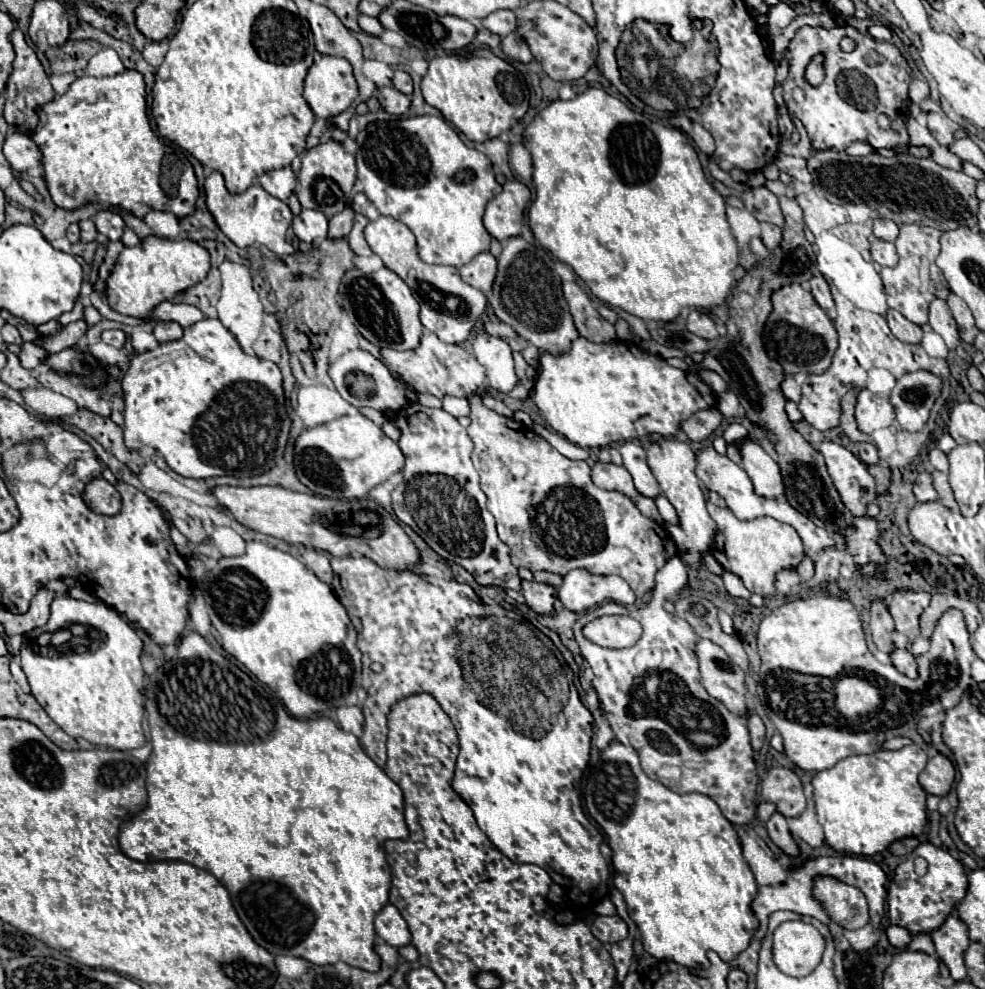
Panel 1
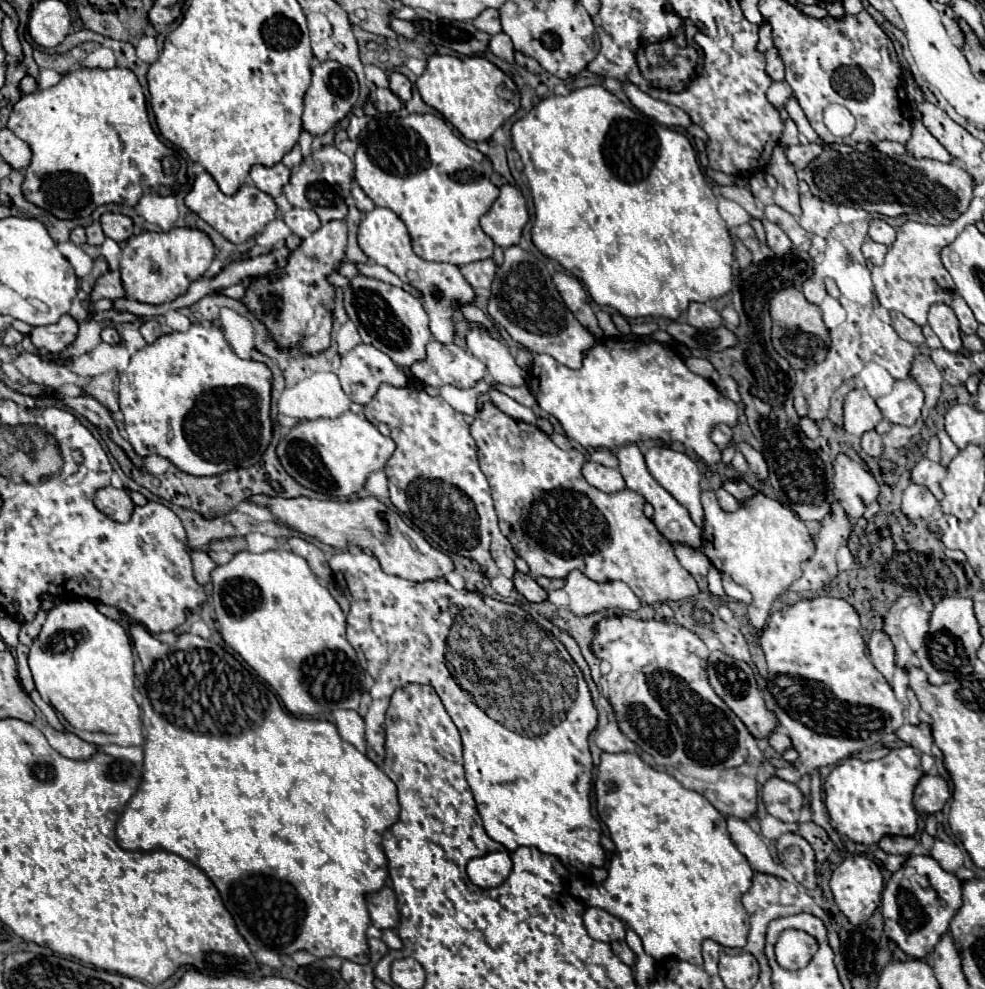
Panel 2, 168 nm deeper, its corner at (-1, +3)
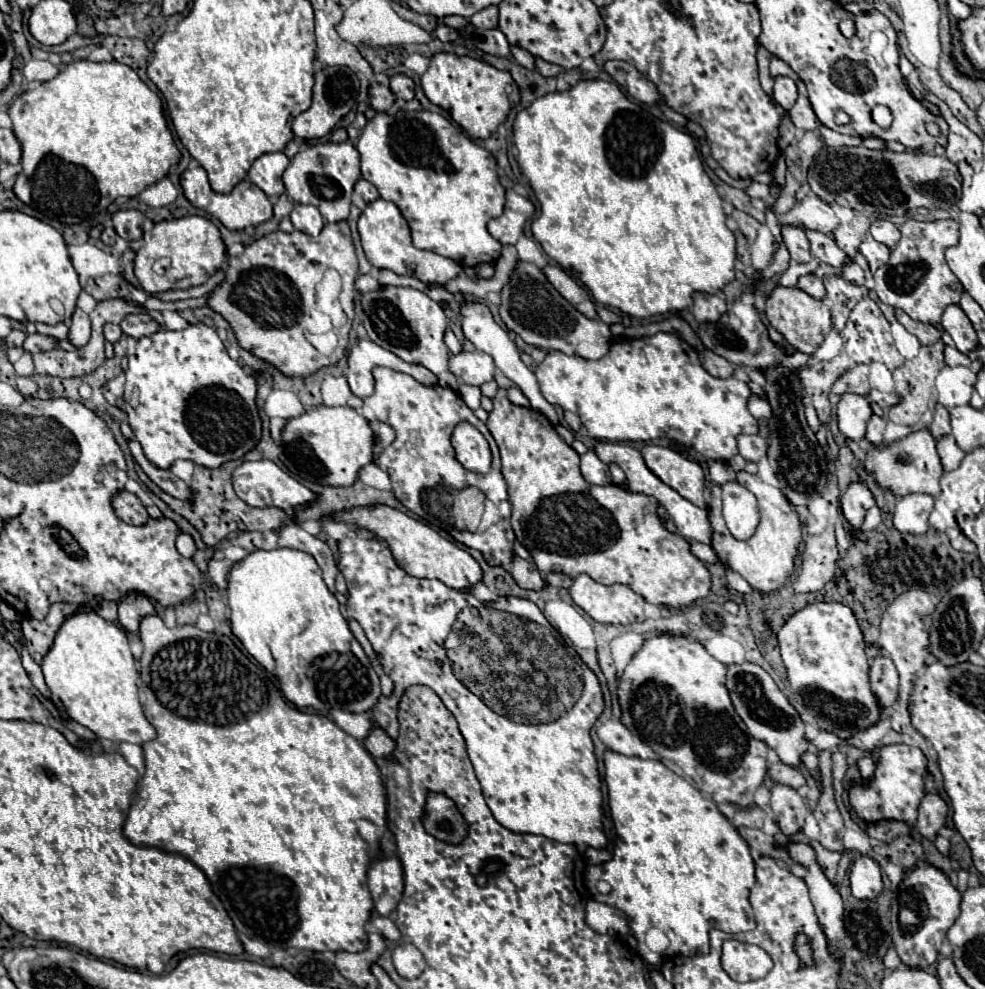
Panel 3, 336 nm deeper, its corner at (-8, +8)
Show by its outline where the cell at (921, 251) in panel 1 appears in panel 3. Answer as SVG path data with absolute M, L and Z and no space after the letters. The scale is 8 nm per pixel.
M952 218L936 222L904 222L900 226L902 238L890 252L888 264L878 268L874 274L874 292L878 294L880 302L904 310L912 320L938 324L946 306L958 304L964 290L944 260L944 250L952 244L958 244L958 228L960 224Z

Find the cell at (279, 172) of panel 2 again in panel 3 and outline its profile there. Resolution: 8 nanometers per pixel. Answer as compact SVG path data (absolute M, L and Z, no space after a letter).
M272 152L264 154L258 160L254 160L248 180L256 184L266 196L280 196L284 194L284 184L282 184L282 174L288 166L288 158L284 152Z

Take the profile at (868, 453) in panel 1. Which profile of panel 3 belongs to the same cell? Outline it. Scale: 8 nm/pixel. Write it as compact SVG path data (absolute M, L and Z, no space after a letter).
M872 414L870 420L868 420L868 430L866 430L866 440L870 440L874 446L882 444L882 434L884 434L884 426L886 426L886 420Z

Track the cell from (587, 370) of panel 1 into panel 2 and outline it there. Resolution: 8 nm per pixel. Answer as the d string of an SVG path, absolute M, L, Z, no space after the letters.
M599 341L583 355L581 369L567 369L551 355L535 355L529 389L539 407L561 423L569 439L593 449L617 449L643 439L679 441L685 447L691 447L707 463L717 463L721 459L721 453L717 445L709 439L711 429L717 423L725 423L729 427L737 425L737 405L731 399L719 395L717 387L711 381L691 373L685 367L683 359L671 347L657 341Z

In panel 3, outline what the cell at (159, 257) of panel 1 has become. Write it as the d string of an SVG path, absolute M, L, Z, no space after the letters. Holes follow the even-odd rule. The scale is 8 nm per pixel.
M186 216L170 222L158 222L152 226L152 230L144 232L144 246L136 252L134 260L134 274L140 282L140 286L148 294L158 294L166 290L186 290L192 286L204 284L224 262L226 258L226 246L222 242L220 230L202 216ZM168 256L172 260L172 272L158 276L152 270L154 260Z

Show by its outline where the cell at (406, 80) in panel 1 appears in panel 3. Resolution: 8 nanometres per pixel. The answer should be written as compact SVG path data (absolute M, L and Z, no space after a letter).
M396 74L396 76L390 78L390 90L402 100L414 98L414 82L404 74Z

